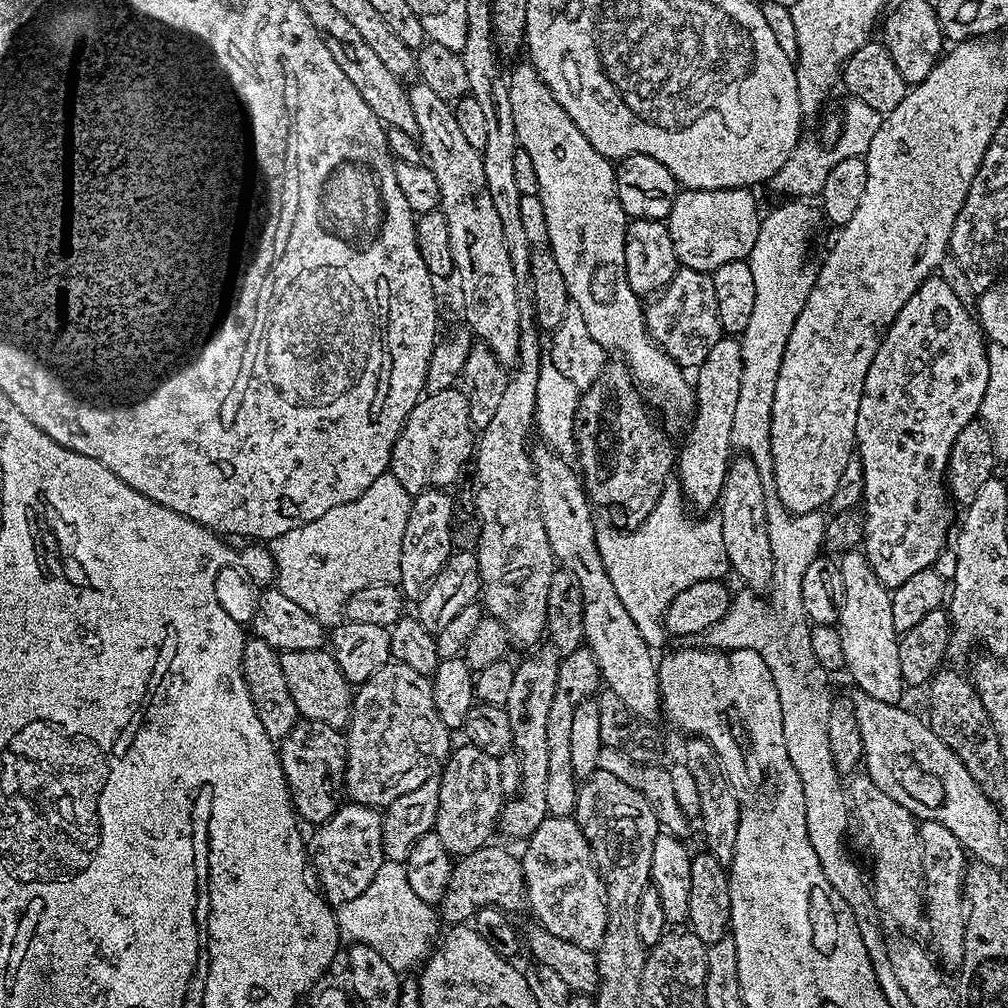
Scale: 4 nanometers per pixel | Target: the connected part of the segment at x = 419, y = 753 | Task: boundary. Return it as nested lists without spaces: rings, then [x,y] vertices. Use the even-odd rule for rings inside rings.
[[[395,662],[383,664],[365,684],[355,689],[346,723],[347,732],[346,759],[342,764],[344,784],[348,787],[347,799],[357,804],[367,804],[377,810],[387,808],[404,794],[418,790],[418,786],[433,779],[434,773],[447,761],[454,748],[454,743],[448,737],[451,736],[450,730],[442,722],[442,718],[438,718],[438,710],[432,697],[431,679],[410,666]]]

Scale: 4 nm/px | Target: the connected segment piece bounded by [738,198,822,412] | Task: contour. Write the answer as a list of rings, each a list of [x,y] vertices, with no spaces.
[[[792,198],[781,204],[784,205],[760,221],[758,238],[748,260],[754,274],[754,308],[739,337],[740,344],[738,340],[738,351],[748,367],[748,404],[756,404],[756,412],[764,412],[764,396],[774,396],[790,330],[794,330],[794,322],[812,289],[813,273],[800,272],[800,258],[816,223],[822,220],[821,209],[807,199]]]

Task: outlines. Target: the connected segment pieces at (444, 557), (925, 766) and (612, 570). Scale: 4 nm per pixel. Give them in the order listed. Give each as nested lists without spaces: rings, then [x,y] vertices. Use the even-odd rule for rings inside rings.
[[[433,486],[412,496],[412,505],[406,518],[406,534],[402,534],[400,551],[398,588],[405,597],[416,596],[419,592],[421,595],[454,551],[451,533],[454,503],[444,492],[447,491]]]
[[[853,691],[850,711],[856,726],[860,731],[860,737],[864,743],[863,767],[868,768],[868,776],[871,787],[882,793],[883,796],[894,798],[908,810],[913,812],[921,821],[933,820],[942,822],[954,838],[977,860],[985,860],[993,866],[1003,865],[1004,860],[1004,836],[1000,833],[1000,816],[996,808],[991,804],[989,793],[976,783],[968,768],[963,762],[948,749],[943,742],[932,732],[929,725],[923,719],[921,721],[912,712],[907,712],[900,704],[887,704],[878,698],[870,698],[865,692]]]
[[[674,488],[670,498],[672,509],[661,507],[651,512],[637,528],[608,528],[604,530],[606,532],[601,531],[596,535],[600,563],[610,578],[616,597],[639,630],[640,636],[654,648],[666,638],[662,621],[663,610],[669,601],[708,576],[705,568],[698,563],[698,530],[686,518],[687,507],[683,493]]]

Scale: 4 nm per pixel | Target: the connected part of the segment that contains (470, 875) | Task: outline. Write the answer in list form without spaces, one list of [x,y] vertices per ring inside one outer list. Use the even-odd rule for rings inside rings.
[[[485,846],[474,850],[468,856],[461,856],[455,861],[452,877],[440,898],[438,916],[448,926],[460,926],[464,920],[481,908],[493,906],[504,909],[507,913],[525,911],[526,897],[524,894],[524,865],[516,860],[504,848]]]

